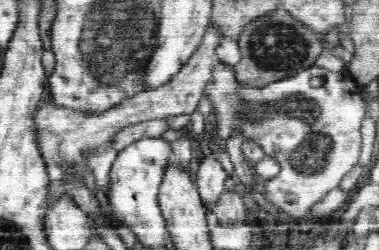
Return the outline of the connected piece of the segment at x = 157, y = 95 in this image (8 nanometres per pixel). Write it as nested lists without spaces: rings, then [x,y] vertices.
[[[209,28],[204,33],[198,48],[180,66],[180,70],[170,76],[170,80],[166,80],[160,86],[154,86],[154,88],[141,92],[130,100],[125,100],[120,106],[115,106],[101,115],[70,111],[54,106],[44,99],[32,114],[32,131],[34,131],[34,141],[38,147],[38,153],[40,153],[46,168],[50,164],[54,164],[56,168],[71,166],[83,156],[84,152],[96,149],[100,144],[111,140],[123,128],[137,122],[150,118],[160,118],[160,116],[190,115],[196,110],[202,96],[202,90],[204,90],[204,84],[208,82],[210,72],[212,72],[214,64],[218,62],[216,46],[218,46],[219,41],[220,38],[218,38],[216,29]]]

